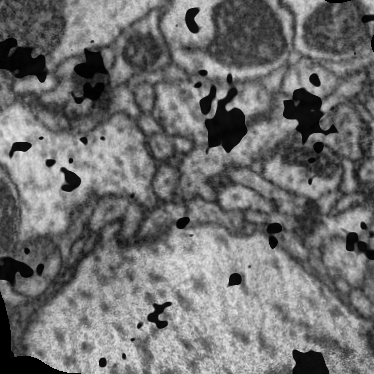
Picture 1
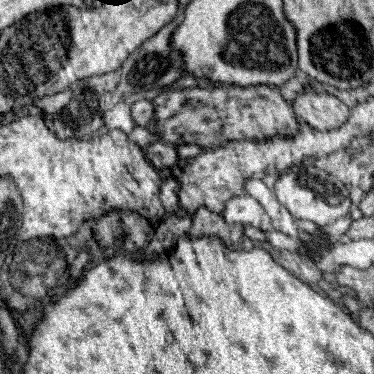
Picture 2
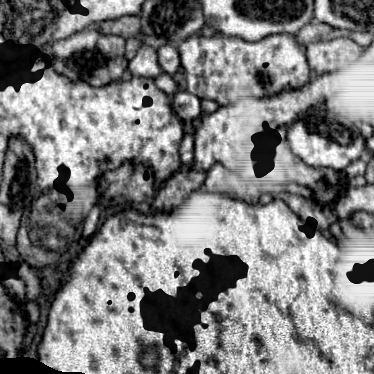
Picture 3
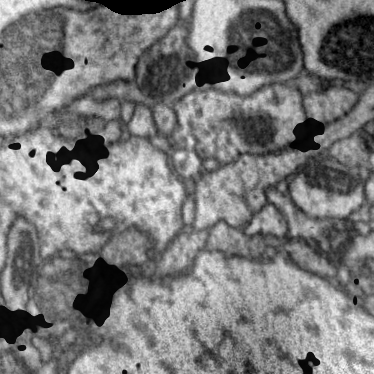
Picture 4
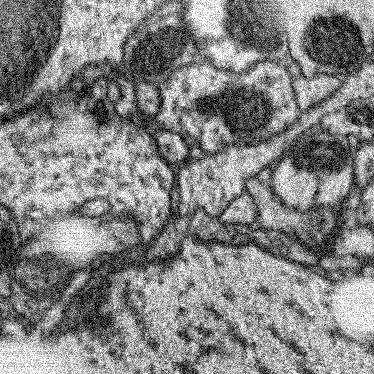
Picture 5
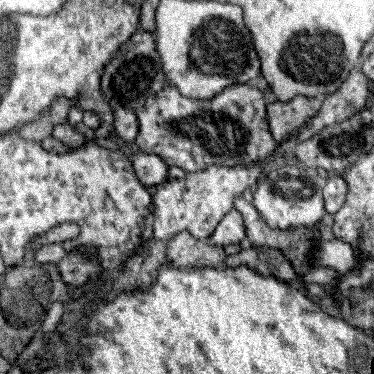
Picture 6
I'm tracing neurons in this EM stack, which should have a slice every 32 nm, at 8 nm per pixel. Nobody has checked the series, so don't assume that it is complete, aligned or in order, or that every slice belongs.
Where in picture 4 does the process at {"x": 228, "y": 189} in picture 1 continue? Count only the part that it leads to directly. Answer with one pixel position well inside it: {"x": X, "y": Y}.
{"x": 270, "y": 221}

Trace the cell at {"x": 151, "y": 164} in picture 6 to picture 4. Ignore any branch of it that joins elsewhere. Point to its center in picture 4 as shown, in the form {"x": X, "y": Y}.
{"x": 188, "y": 165}

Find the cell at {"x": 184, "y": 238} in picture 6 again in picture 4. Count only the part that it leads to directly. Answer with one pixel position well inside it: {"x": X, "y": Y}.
{"x": 232, "y": 241}

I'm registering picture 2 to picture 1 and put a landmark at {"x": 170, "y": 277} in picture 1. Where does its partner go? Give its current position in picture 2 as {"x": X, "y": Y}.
{"x": 175, "y": 290}

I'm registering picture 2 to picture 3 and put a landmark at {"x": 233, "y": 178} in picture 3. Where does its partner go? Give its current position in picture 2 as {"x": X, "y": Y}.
{"x": 217, "y": 224}

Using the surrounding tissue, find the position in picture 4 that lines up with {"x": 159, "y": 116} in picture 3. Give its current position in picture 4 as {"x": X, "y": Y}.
{"x": 158, "y": 175}

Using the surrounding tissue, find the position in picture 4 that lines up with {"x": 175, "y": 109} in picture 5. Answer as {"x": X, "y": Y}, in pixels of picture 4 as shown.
{"x": 190, "y": 127}

